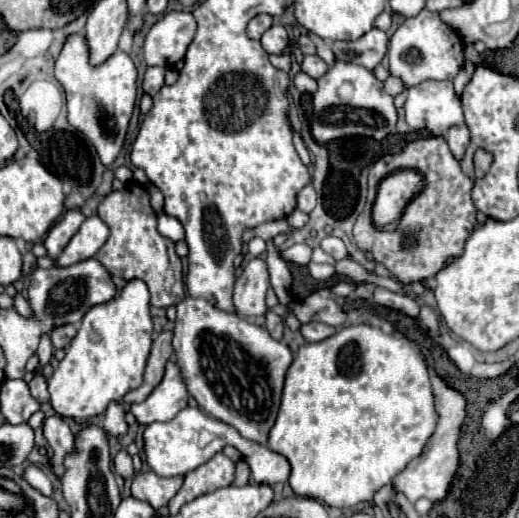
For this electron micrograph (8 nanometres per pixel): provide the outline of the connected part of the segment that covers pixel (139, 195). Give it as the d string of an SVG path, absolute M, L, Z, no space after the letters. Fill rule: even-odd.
M128 185L112 191L98 205L98 217L110 227L110 237L96 253L96 259L108 269L110 275L146 281L150 289L150 303L154 307L178 305L184 299L182 263L174 251L174 243L156 231L156 213L150 207L150 195L140 185Z

